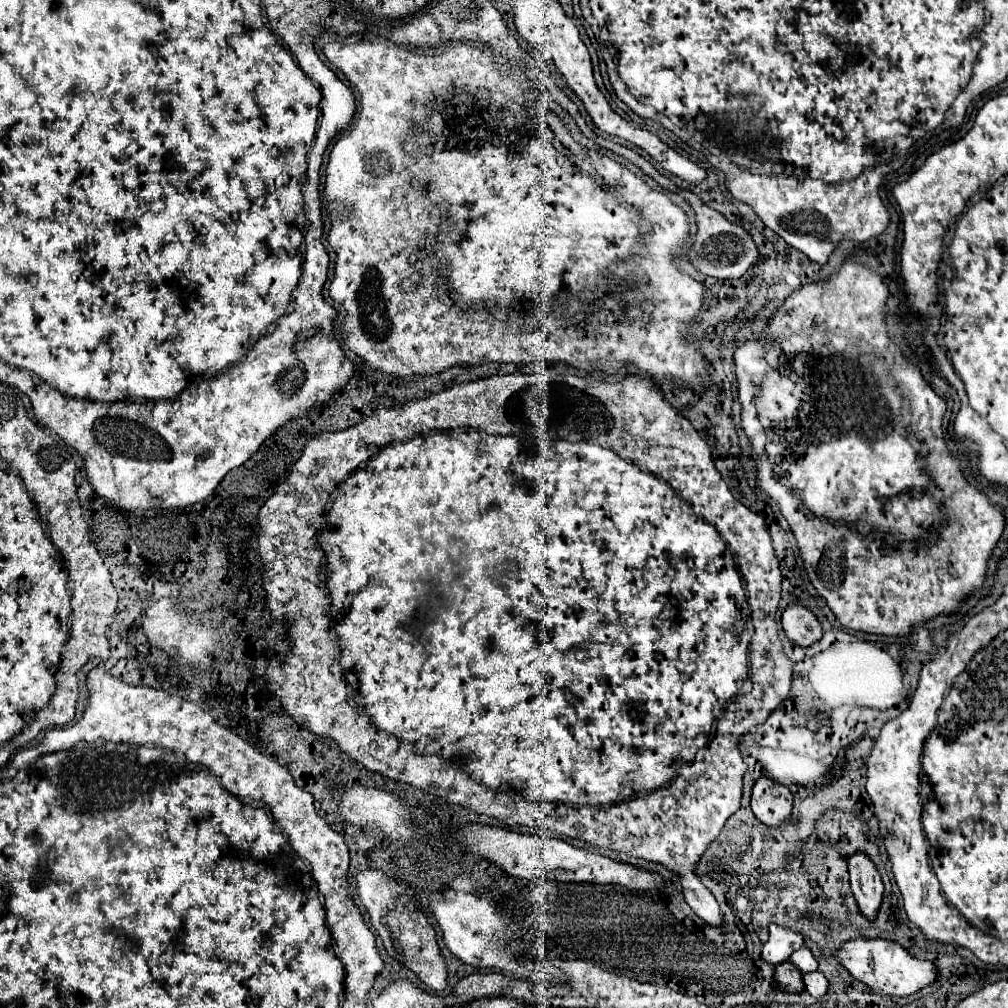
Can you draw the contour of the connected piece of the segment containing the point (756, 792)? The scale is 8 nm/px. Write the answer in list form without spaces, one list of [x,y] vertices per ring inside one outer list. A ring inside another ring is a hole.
[[[759,777],[753,783],[751,791],[751,809],[759,821],[763,821],[769,827],[781,825],[789,815],[793,807],[793,795],[789,787],[775,783],[769,777]]]

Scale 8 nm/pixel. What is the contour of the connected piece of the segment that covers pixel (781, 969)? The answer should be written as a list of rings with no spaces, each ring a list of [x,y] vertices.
[[[789,961],[777,965],[775,967],[775,977],[773,977],[773,987],[781,989],[781,991],[789,991],[789,993],[801,993],[805,989],[803,975],[795,969],[797,967],[793,967]]]

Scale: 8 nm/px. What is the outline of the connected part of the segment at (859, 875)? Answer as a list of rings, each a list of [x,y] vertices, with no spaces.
[[[857,851],[849,857],[849,873],[851,889],[861,907],[861,913],[867,919],[875,919],[883,897],[883,881],[879,877],[879,871],[863,851]]]

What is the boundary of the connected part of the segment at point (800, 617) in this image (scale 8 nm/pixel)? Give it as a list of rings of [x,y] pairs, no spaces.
[[[795,603],[789,605],[783,611],[781,621],[783,621],[783,631],[785,631],[787,639],[799,647],[809,647],[809,645],[817,643],[823,635],[817,617],[801,605],[795,605]]]

